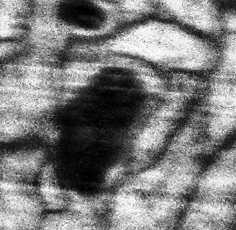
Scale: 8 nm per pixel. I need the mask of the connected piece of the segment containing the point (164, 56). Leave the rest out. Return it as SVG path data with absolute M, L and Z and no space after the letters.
M161 19L141 20L129 24L129 27L119 29L113 36L105 38L95 38L87 42L73 42L65 48L65 59L77 59L77 57L99 57L99 55L129 55L129 57L139 57L147 63L157 65L163 71L203 71L211 59L213 59L213 49L217 47L215 43L211 45L209 39L183 29L179 23L173 21L161 21Z

